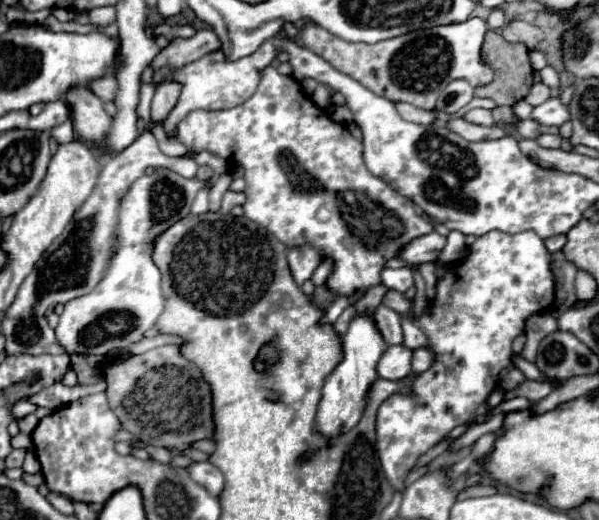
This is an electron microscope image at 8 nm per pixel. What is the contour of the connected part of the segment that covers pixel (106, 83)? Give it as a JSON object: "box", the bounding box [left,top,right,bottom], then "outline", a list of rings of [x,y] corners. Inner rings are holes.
{"box":[89,76,115,102],"outline":[[[105,76],[99,80],[93,80],[89,84],[89,88],[103,100],[103,102],[111,102],[115,96],[115,78],[113,76]]]}

